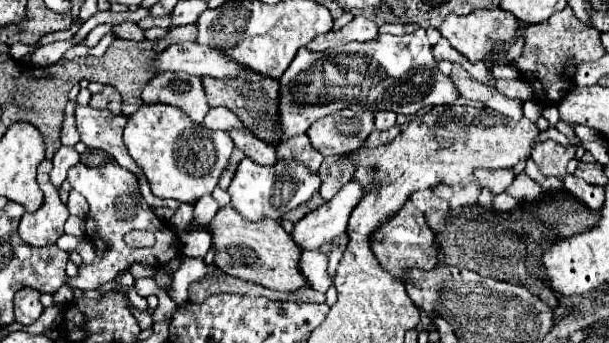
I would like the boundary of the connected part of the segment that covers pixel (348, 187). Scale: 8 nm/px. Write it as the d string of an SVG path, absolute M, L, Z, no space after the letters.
M346 183L330 201L294 223L294 229L290 233L294 243L300 245L300 249L308 251L318 249L322 243L330 243L338 235L346 233L348 217L362 197L364 187L360 183Z

